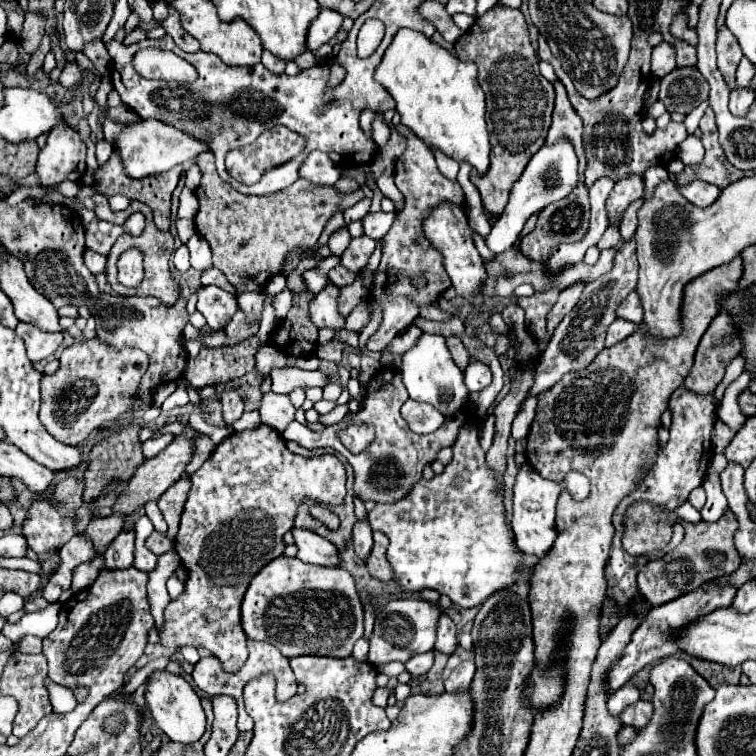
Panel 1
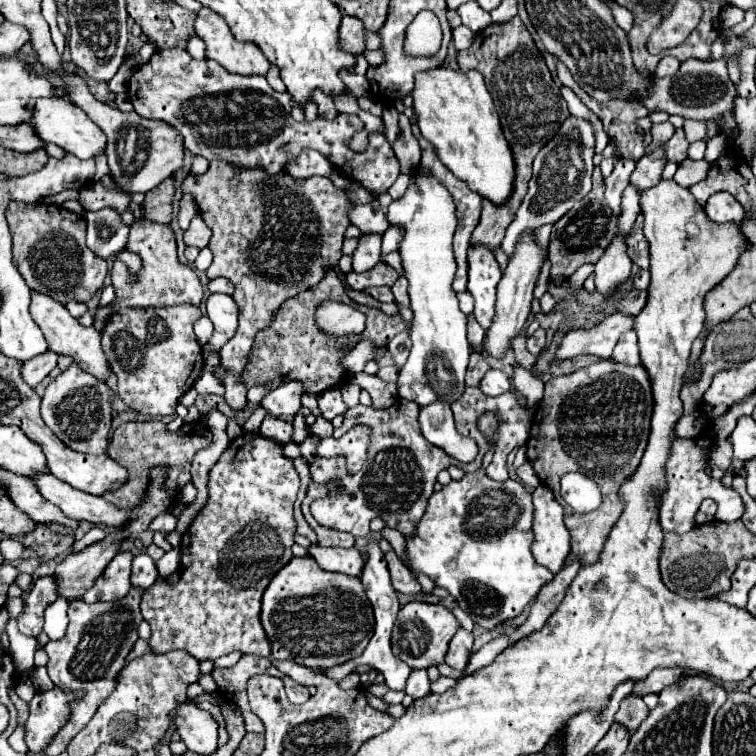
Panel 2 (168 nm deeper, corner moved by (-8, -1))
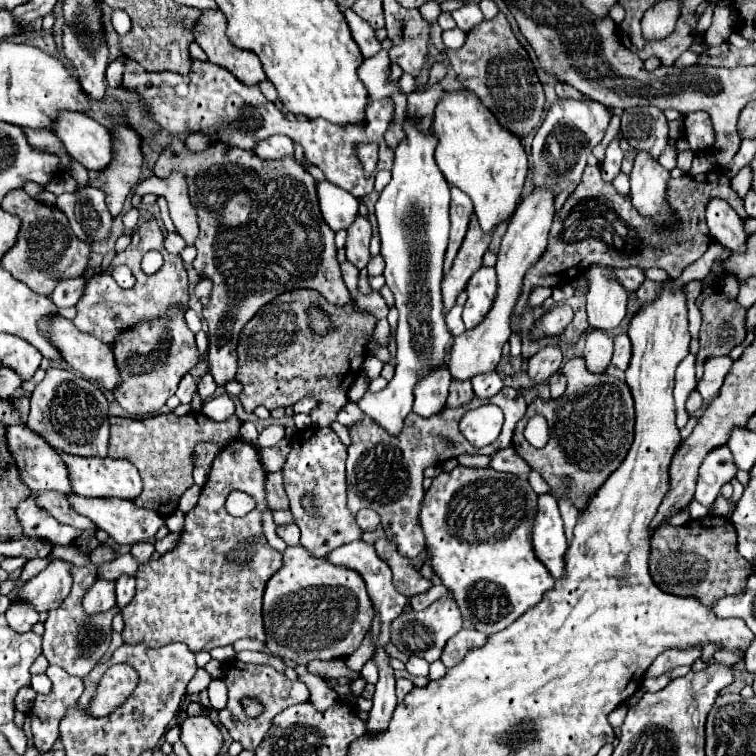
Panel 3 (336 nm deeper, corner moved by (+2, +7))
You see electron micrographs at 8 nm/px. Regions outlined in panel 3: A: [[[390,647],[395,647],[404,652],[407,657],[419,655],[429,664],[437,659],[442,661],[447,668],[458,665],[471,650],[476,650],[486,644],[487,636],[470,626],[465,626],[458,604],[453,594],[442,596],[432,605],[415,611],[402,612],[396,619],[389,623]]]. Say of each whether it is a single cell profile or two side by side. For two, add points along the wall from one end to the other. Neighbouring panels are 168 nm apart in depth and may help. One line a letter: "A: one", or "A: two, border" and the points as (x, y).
A: two, border (465, 626), (460, 628), (444, 644), (439, 659)

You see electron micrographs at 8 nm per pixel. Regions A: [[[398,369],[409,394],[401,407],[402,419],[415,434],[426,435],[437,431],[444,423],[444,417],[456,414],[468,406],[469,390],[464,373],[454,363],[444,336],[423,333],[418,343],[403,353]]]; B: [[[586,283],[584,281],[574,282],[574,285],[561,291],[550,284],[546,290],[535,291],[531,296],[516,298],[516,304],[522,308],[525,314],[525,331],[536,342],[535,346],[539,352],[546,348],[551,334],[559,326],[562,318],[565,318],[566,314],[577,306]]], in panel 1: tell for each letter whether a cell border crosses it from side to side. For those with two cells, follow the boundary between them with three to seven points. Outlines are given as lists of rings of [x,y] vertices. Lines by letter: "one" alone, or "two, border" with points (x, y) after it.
A: two, border (409, 397), (417, 401), (430, 403), (444, 416)
B: two, border (559, 291), (554, 303), (546, 314), (546, 330), (550, 334)

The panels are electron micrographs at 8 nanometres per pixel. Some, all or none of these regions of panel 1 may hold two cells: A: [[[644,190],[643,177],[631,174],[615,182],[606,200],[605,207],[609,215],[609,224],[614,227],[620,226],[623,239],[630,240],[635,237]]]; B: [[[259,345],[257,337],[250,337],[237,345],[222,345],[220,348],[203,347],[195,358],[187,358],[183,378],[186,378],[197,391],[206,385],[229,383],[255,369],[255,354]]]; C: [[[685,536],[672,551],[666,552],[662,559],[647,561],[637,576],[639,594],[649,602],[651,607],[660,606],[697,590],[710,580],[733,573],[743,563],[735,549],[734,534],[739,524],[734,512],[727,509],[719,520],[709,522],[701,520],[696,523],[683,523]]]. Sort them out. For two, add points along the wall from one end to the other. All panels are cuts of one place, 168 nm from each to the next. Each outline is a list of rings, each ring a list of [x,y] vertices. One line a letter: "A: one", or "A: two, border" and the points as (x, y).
A: two, border (642, 199), (636, 199), (623, 212), (619, 219), (620, 225)
B: one
C: one

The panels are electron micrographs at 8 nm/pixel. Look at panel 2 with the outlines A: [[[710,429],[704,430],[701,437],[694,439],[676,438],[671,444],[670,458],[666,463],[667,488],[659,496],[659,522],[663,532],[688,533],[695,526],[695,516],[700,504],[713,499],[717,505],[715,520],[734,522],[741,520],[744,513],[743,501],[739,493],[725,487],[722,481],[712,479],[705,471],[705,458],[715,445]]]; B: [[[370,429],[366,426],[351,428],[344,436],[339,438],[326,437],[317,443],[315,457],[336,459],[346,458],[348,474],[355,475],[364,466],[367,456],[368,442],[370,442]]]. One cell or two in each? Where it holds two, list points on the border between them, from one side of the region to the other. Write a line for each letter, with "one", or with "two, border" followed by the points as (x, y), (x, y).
A: one
B: one

